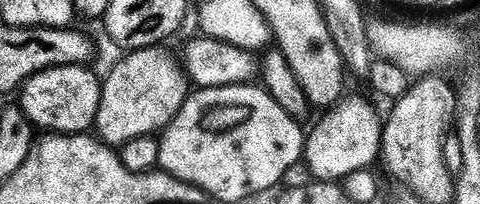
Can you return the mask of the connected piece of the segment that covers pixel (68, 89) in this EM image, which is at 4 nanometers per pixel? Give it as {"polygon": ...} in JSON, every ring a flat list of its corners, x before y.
{"polygon":[[63,64,34,74,19,89,18,107,28,121,48,134,88,134,96,127,102,80,83,64]]}

